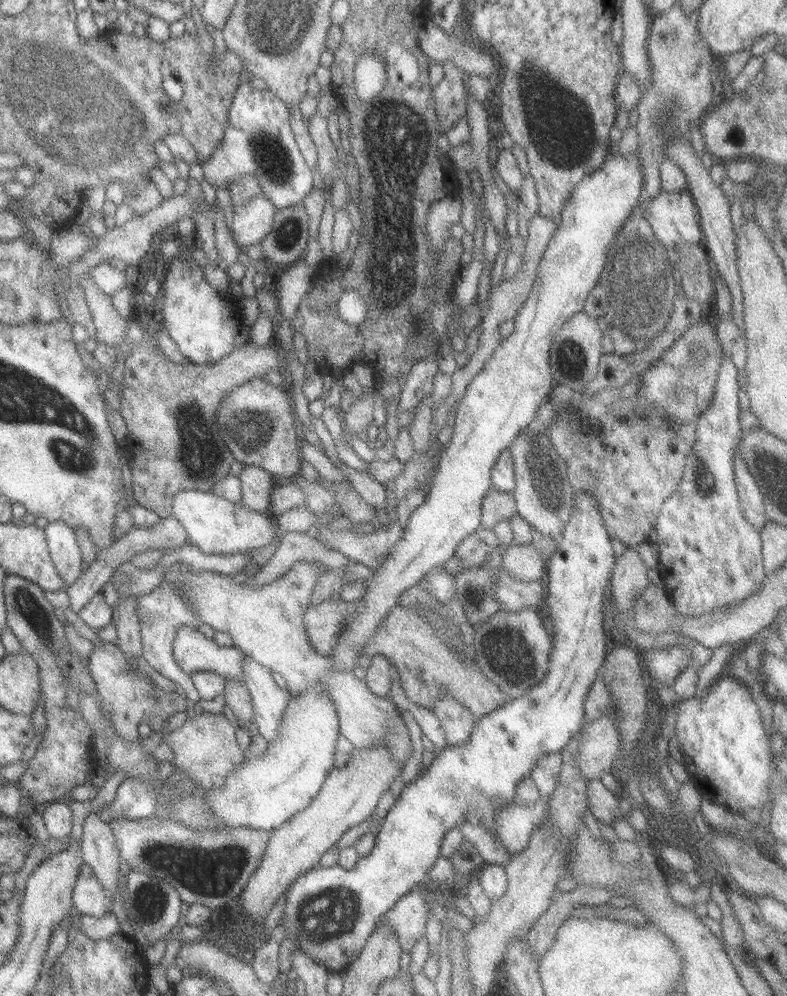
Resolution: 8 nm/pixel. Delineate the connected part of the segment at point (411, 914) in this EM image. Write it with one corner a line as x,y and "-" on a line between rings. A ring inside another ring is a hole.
417,886
401,896
393,908
387,910
380,920
397,937
401,953
408,953
417,940
424,936
428,914
423,892

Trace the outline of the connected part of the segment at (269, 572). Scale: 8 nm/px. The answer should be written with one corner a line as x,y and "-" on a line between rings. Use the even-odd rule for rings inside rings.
289,532
279,538
279,546
269,560
252,573
246,585
261,586
285,574
294,562
319,562
325,569
351,567
350,560
337,550
323,546
303,533

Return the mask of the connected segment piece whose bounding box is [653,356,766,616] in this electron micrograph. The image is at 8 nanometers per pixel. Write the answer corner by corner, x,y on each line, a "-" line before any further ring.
723,356
713,383
713,396
703,414
699,414
695,426
695,441
684,461
681,481
676,489
663,501
653,534
656,536
658,561
655,570
664,584
667,598
677,614
699,616
747,598
759,590
766,575
760,555
759,531
746,521
740,509
733,479
733,460
741,428
738,424
740,410
737,398
737,373
740,370
729,358

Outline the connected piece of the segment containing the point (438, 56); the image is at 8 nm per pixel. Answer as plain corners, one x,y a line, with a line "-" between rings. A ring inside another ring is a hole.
431,20
416,34
419,51
428,61
443,65
449,61
458,72
467,76
483,76
494,85
498,81
497,62
478,46
459,42
453,34
445,34
-
495,76
495,78
491,78

